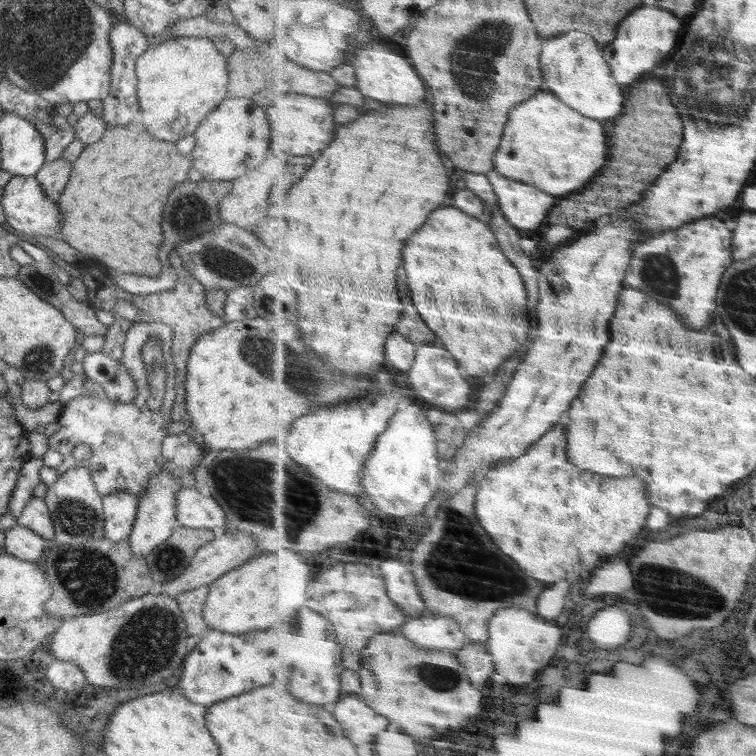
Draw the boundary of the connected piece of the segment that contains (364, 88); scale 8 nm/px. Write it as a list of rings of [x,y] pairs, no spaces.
[[[377,39],[375,42],[366,43],[358,48],[352,55],[352,64],[355,66],[358,75],[360,89],[367,97],[376,99],[386,104],[416,104],[428,96],[428,88],[423,76],[415,68],[411,59],[394,50],[390,50],[385,40]]]

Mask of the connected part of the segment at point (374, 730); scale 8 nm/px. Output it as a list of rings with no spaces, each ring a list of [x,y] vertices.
[[[352,693],[334,704],[336,710],[333,713],[340,724],[344,724],[344,732],[354,744],[374,742],[378,734],[388,730],[391,722],[386,716],[380,716],[380,713],[364,700],[362,696]]]

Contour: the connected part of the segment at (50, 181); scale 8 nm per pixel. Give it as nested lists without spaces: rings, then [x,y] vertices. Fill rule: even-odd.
[[[60,157],[52,162],[46,162],[35,175],[45,195],[52,200],[52,202],[57,203],[62,196],[66,183],[68,179],[70,179],[70,174],[72,174],[71,164],[69,161]]]

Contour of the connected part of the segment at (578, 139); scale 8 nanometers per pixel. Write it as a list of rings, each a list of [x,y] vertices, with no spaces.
[[[544,89],[512,111],[496,155],[500,174],[536,185],[556,196],[584,188],[608,162],[610,146],[600,120],[592,120]]]

